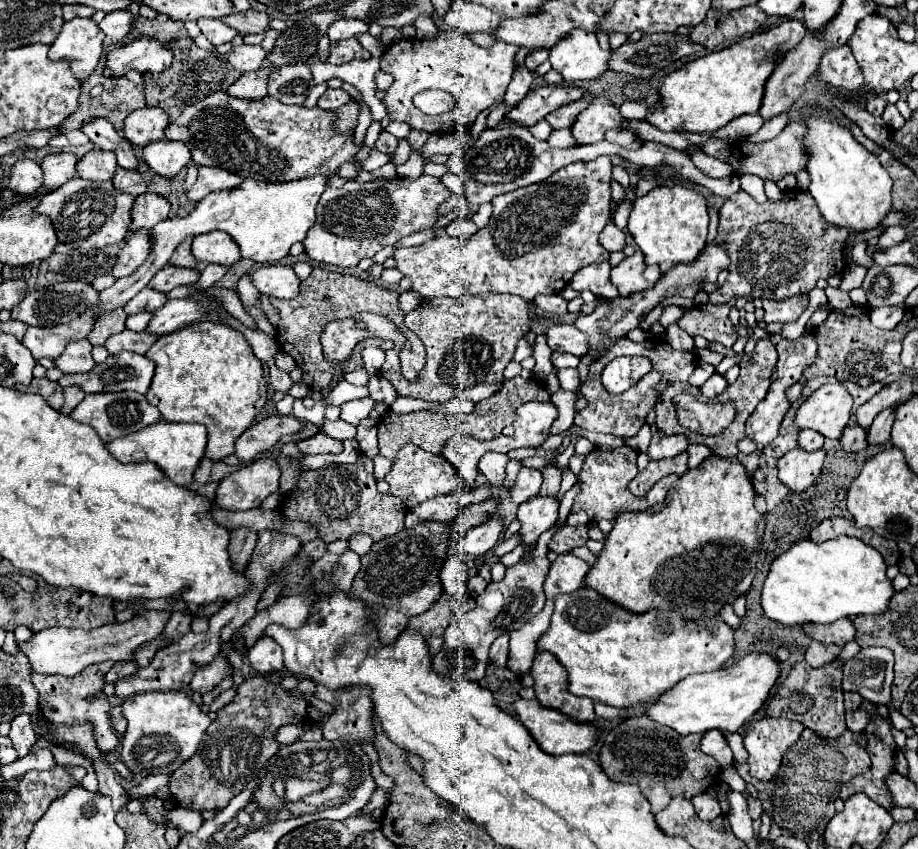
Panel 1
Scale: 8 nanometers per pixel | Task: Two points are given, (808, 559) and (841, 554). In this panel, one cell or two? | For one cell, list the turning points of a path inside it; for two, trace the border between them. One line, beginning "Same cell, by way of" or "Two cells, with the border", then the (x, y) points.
Same cell, by way of (824, 561)

